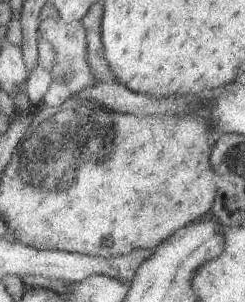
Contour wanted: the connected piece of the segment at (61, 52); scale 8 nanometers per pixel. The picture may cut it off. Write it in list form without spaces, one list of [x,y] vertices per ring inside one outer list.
[[[47,17],[38,24],[38,34],[51,44],[55,55],[55,63],[49,71],[52,81],[64,80],[66,88],[71,96],[86,86],[95,84],[91,69],[86,63],[86,38],[84,26],[79,21],[73,21],[67,24],[61,20],[61,17]]]

